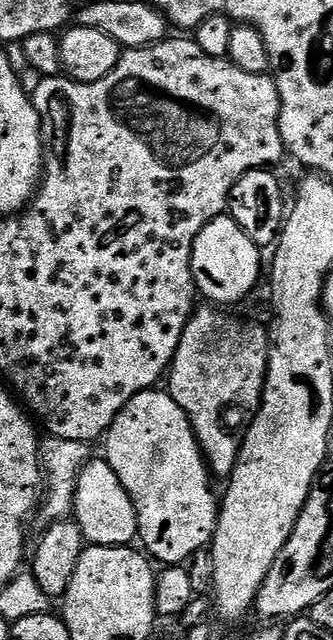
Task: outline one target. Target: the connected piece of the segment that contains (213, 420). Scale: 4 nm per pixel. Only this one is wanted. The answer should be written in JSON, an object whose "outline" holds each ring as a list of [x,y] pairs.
{"outline":[[[203,306],[188,319],[166,385],[171,398],[186,413],[211,474],[226,479],[232,474],[245,434],[260,407],[268,375],[269,330],[236,321],[215,306]]]}

